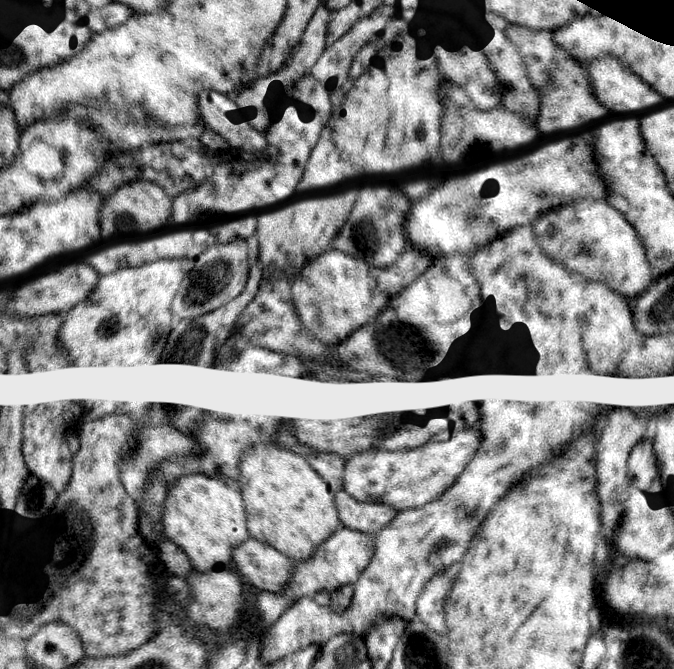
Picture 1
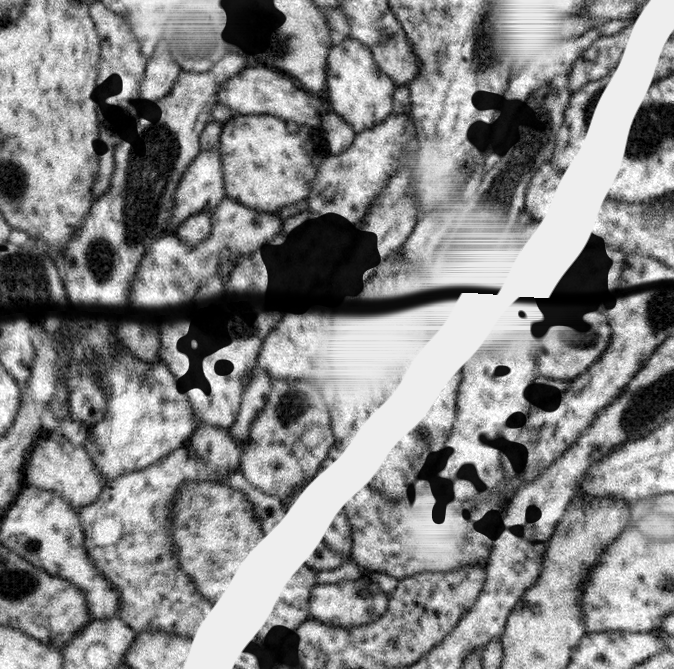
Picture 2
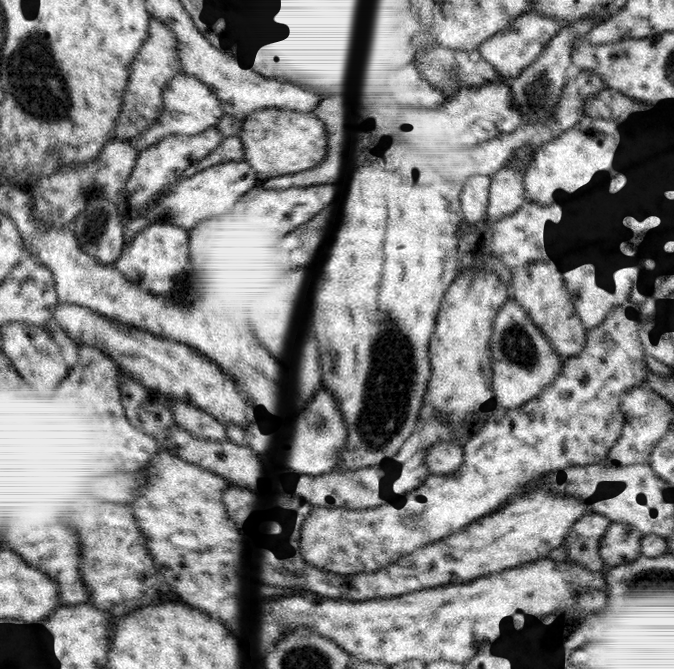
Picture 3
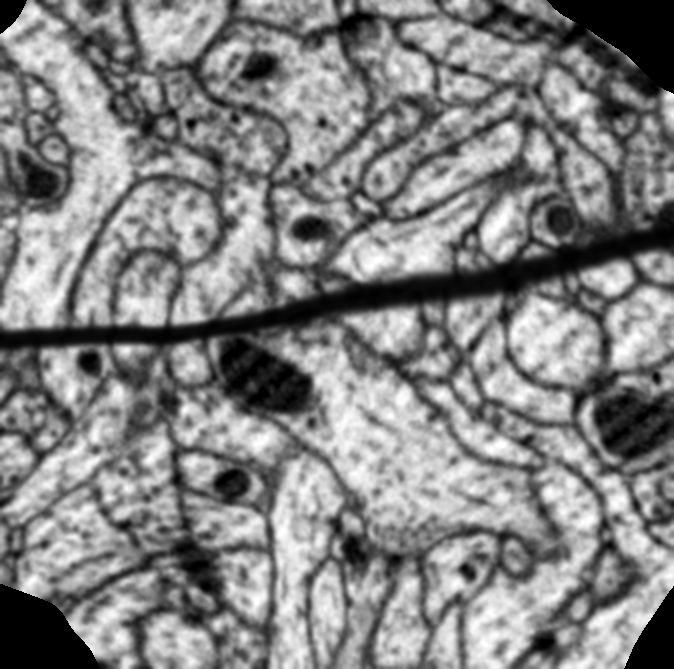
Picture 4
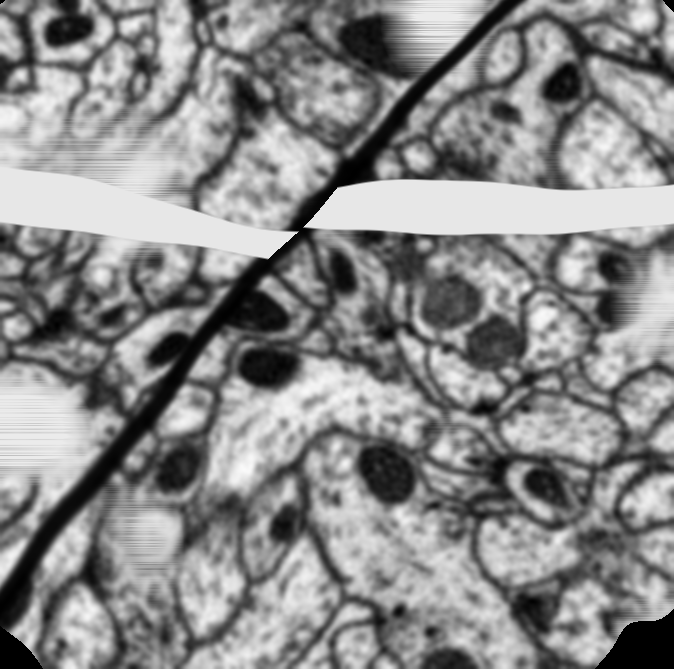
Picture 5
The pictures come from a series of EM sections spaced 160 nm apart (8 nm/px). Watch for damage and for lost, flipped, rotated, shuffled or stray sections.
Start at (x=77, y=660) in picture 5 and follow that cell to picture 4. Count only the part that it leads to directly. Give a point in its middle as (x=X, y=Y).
(x=179, y=649)

